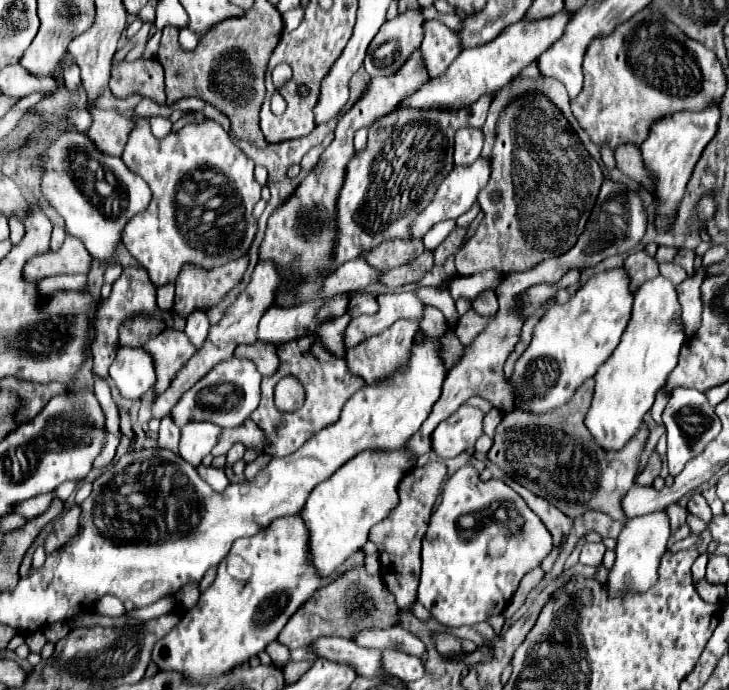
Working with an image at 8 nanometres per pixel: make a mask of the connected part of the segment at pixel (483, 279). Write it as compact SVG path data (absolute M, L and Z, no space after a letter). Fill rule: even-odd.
M471 274L471 276L453 276L447 280L447 290L453 296L453 300L457 298L469 298L475 300L483 290L491 290L501 282L499 274Z

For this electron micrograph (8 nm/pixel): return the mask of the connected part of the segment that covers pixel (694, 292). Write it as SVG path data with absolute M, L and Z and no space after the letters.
M697 272L695 276L689 276L685 282L677 286L679 302L683 308L683 320L685 320L685 330L687 336L691 338L699 324L701 324L701 282L703 282L703 272Z

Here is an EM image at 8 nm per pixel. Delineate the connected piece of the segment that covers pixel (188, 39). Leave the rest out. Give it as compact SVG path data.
M183 29L179 33L179 43L182 48L191 51L193 50L199 42L198 35L191 31L190 29Z

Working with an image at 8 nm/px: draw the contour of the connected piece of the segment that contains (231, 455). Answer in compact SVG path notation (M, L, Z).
M242 443L233 445L226 456L227 466L231 468L235 462L242 460L245 450L246 447Z

